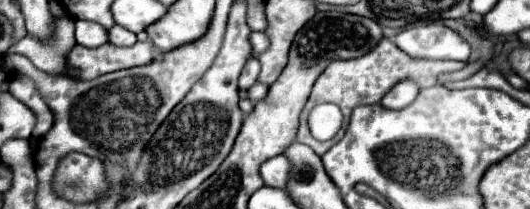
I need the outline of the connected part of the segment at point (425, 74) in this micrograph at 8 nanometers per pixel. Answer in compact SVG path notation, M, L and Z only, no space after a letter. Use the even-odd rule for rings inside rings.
M382 39L370 53L366 53L364 57L358 59L350 59L350 61L332 61L326 71L318 77L318 81L314 83L312 95L306 103L306 107L300 113L300 129L298 129L298 143L304 143L308 147L312 147L318 153L316 145L322 145L322 149L332 147L334 143L338 143L346 131L346 125L350 121L350 113L354 107L358 105L372 105L372 103L380 103L380 99L390 91L390 87L394 87L394 83L402 81L402 79L412 79L418 83L418 87L430 87L432 81L440 75L440 71L456 71L462 69L464 63L460 61L428 61L428 59L412 59L406 53L402 53L390 39ZM320 103L336 103L344 115L344 123L342 129L334 135L334 139L330 141L316 141L310 135L308 129L308 113L312 111L312 107L320 105Z

